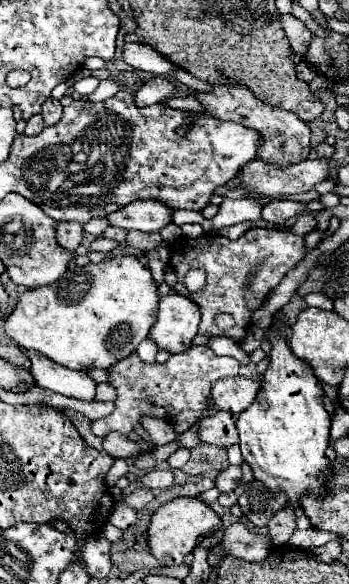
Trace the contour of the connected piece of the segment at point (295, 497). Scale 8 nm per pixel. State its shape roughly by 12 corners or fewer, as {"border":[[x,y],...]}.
{"border":[[271,327],[271,363],[239,413],[241,453],[301,507],[333,477],[313,371]]}

